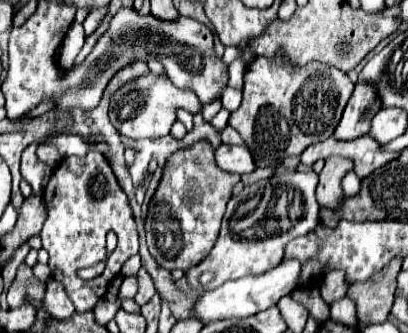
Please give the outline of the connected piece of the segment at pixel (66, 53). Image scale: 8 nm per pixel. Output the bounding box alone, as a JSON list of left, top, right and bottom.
[59,22,85,72]

